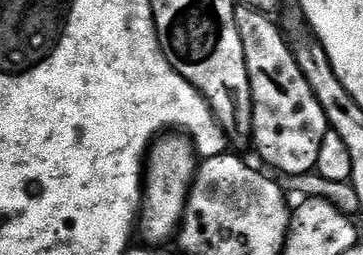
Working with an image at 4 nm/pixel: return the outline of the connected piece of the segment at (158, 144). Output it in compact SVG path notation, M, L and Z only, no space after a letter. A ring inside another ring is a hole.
M167 133L151 144L145 160L145 190L141 208L141 231L155 239L167 239L176 234L187 212L187 198L195 182L197 152L192 140L179 133Z

